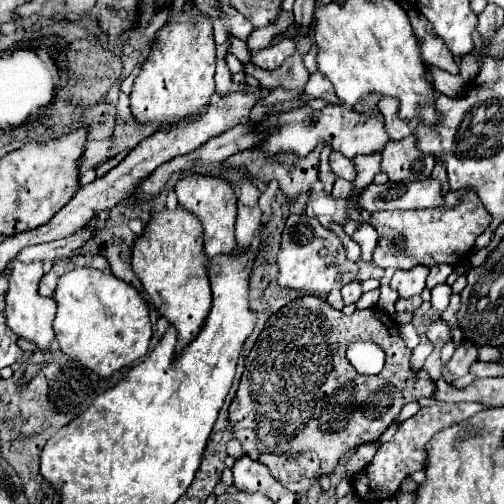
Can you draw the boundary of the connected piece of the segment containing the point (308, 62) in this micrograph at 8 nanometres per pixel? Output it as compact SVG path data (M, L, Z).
M313 44L310 51L304 56L303 63L305 68L310 72L310 74L316 72L318 70L317 65L317 53L319 48L316 44Z

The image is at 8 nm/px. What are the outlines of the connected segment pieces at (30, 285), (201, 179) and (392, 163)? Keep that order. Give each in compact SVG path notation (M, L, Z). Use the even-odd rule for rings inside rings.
M14 260L14 268L10 274L10 288L6 294L6 324L10 326L12 332L16 332L18 336L30 340L32 344L38 346L40 352L50 354L50 344L54 340L54 330L52 330L52 320L56 314L56 304L52 298L44 298L38 294L38 284L40 278L44 276L42 272L42 264L40 262L30 262L30 264L22 264L18 260Z
M186 176L176 184L178 206L194 214L204 226L204 252L208 258L230 254L236 250L234 222L236 222L236 190L220 178L208 176Z
M408 136L408 138L398 140L398 142L388 142L386 148L382 150L382 172L386 172L392 182L420 182L420 180L426 180L432 174L434 162L436 162L434 156L422 154L416 148L414 136Z

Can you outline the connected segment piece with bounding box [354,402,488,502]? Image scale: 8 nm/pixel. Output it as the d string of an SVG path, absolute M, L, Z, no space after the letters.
M434 402L432 406L422 408L416 416L404 420L400 424L400 428L396 430L396 434L392 436L390 442L382 444L374 456L374 460L356 474L354 478L354 492L358 494L360 500L368 502L368 500L384 500L394 496L400 490L400 484L406 476L410 476L416 470L424 470L426 468L426 460L428 460L428 452L426 452L426 444L434 438L434 434L438 434L440 430L460 424L464 420L470 420L474 414L486 410L486 404L470 404L470 402L462 402L462 404L448 404L448 402Z

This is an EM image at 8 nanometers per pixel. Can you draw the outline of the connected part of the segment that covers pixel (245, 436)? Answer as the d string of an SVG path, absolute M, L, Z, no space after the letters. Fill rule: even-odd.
M318 296L296 298L268 318L264 330L256 338L254 348L246 358L240 388L230 404L232 432L240 440L246 454L252 460L268 466L270 474L282 486L286 486L290 492L306 494L320 476L334 472L346 452L366 442L374 442L398 418L404 404L434 396L436 384L426 372L412 372L410 356L412 352L400 338L396 320L384 310L368 308L346 316ZM368 340L378 344L386 354L382 372L374 376L358 374L346 358L350 344Z

